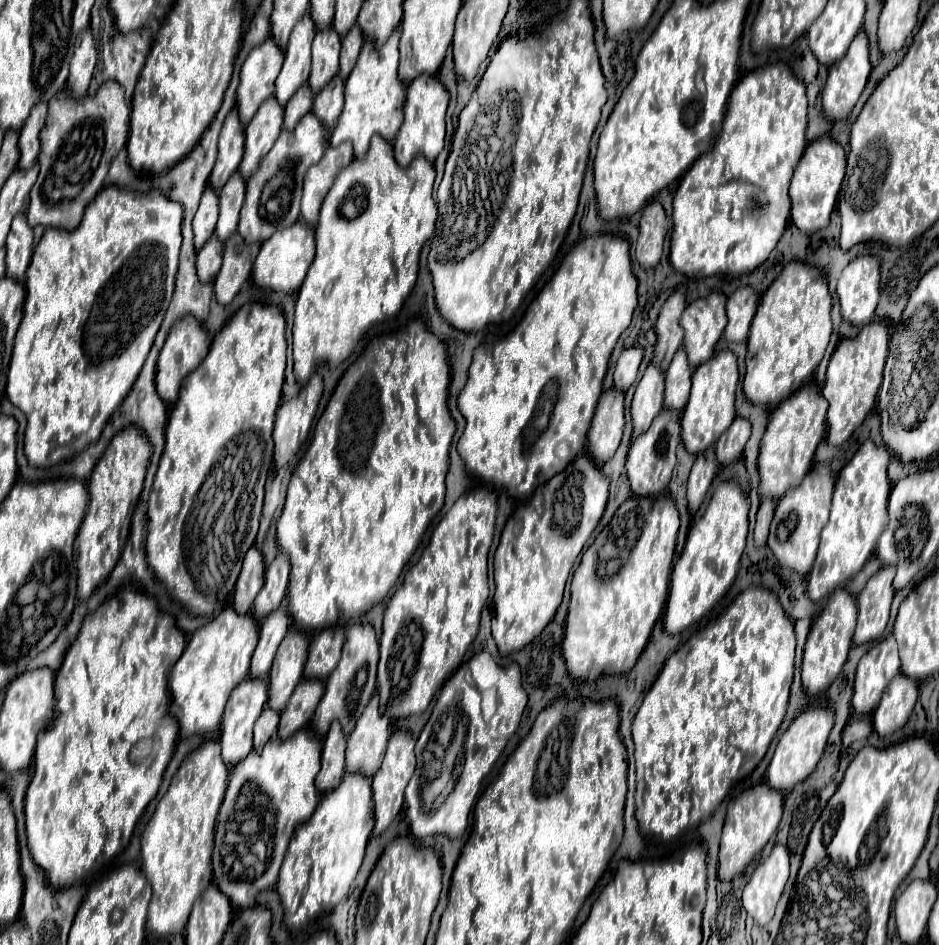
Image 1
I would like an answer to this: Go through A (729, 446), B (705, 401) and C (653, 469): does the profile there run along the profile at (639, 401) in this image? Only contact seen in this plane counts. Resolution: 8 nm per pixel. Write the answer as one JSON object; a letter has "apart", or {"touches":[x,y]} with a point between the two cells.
{"A":"apart","B":"apart","C":{"touches":[649,424]}}

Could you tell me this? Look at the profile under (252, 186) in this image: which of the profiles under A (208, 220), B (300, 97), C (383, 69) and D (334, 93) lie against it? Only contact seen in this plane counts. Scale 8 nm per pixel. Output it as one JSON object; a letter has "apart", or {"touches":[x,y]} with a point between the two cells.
{"A":"apart","B":{"touches":[299,120]},"C":{"touches":[328,137]},"D":{"touches":[320,120]}}

